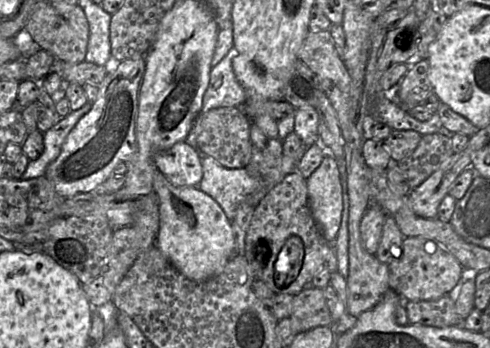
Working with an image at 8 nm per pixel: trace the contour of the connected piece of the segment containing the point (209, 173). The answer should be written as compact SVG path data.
M207 155L202 157L202 169L199 189L220 205L231 222L240 204L262 188L261 178L251 177L245 168L225 168Z

